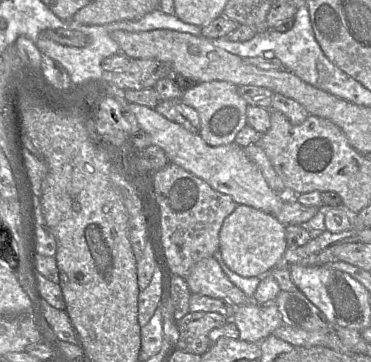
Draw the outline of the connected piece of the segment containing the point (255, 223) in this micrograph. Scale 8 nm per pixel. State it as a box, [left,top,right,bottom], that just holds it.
[219,205,287,277]

